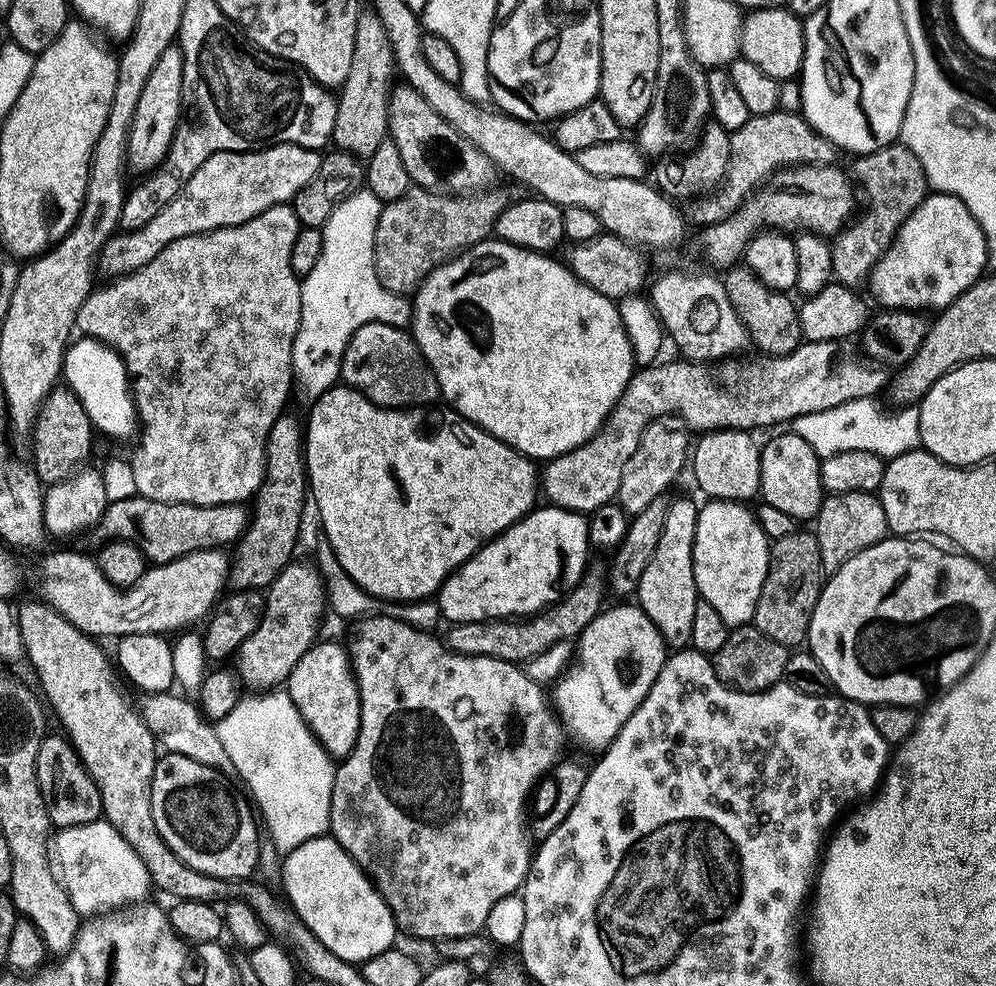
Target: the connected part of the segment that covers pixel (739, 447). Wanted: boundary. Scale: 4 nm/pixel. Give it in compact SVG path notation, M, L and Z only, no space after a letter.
M719 428L717 432L706 432L695 441L690 452L690 472L696 484L713 500L752 502L760 496L762 462L761 445L751 431L742 428Z

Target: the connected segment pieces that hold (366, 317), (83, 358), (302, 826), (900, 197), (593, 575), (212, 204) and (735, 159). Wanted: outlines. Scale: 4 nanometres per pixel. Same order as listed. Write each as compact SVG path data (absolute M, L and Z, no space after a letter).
M367 190L352 192L342 202L338 202L338 206L334 206L334 214L330 214L322 229L322 255L314 270L310 270L310 274L301 279L302 310L298 334L292 347L292 374L295 387L301 388L308 395L309 401L314 401L326 390L337 387L347 343L360 326L380 322L407 329L412 323L412 300L408 296L399 296L396 292L386 290L386 286L378 282L378 274L374 270L374 230L378 226L381 207L379 198Z
M76 338L68 345L64 353L62 380L70 391L82 402L97 433L105 432L116 440L128 440L137 435L138 417L136 404L132 400L132 386L124 359L116 349L101 340Z
M287 691L245 695L226 718L215 721L214 727L222 746L226 746L226 754L230 754L232 772L240 775L254 804L256 799L263 827L268 827L267 839L279 853L290 853L302 842L328 832L336 764L309 730Z
M899 142L865 156L856 156L854 162L856 165L850 172L859 191L864 191L864 200L862 196L862 207L858 215L836 233L831 245L833 277L839 283L856 290L861 287L859 284L863 280L865 283L871 277L874 266L882 258L882 254L886 254L906 218L910 218L916 207L929 196L930 185L922 170L922 162L918 162L914 150Z
M595 566L585 571L584 577L557 604L524 619L505 618L503 620L479 620L449 627L446 643L454 652L467 656L493 656L499 660L509 660L511 664L523 665L534 659L555 643L563 640L575 641L590 626L594 617L602 611L600 599L606 593L606 572Z
M270 144L267 148L257 148L255 152L210 154L210 158L194 170L180 193L170 198L170 202L166 202L150 222L146 222L146 226L133 232L117 231L108 239L100 251L99 271L109 272L112 278L127 276L129 272L146 266L146 262L158 258L158 254L162 254L170 242L178 242L178 238L238 226L250 222L250 218L264 210L270 210L270 206L291 202L298 190L318 174L321 159L317 149L293 144Z
M777 110L770 114L749 115L746 126L730 135L730 162L722 183L712 198L696 198L686 208L686 216L699 226L722 222L735 213L769 178L783 169L799 168L801 165L835 165L838 149L822 134L804 120L799 111Z

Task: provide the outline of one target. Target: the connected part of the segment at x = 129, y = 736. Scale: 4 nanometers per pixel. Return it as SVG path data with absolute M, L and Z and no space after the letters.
M35 599L18 608L24 656L36 671L43 699L50 708L52 706L65 728L67 739L100 787L103 819L126 838L134 854L142 858L149 881L155 887L157 884L166 895L176 900L197 900L210 905L215 905L216 900L227 901L233 895L233 881L203 876L198 870L188 868L176 857L174 850L166 846L162 834L158 834L158 826L154 826L152 779L158 759L158 741L146 726L139 707L131 704L127 694L120 689L121 681L109 653L107 656L93 637L78 630L78 626L58 614L58 610L44 603L43 599Z

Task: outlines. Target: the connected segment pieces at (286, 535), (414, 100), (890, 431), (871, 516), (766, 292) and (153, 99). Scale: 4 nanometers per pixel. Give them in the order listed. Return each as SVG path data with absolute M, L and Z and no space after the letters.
M291 410L281 412L270 426L264 447L264 481L250 504L248 529L236 541L230 556L228 584L237 592L264 590L294 559L292 551L304 520L304 500L309 499L308 469L304 466L305 425Z
M400 82L393 87L392 95L389 98L389 122L388 136L397 146L398 156L402 158L402 165L405 166L406 174L409 175L411 183L422 190L440 194L445 191L444 180L436 173L436 164L428 157L428 147L431 144L445 144L450 151L456 155L456 160L460 163L460 169L457 170L456 176L448 180L447 191L452 194L476 194L481 190L488 190L492 183L498 177L498 168L492 164L482 150L478 150L418 90L414 90L408 84Z
M852 399L833 410L800 415L792 430L808 442L821 459L846 450L866 450L883 460L915 451L920 445L920 411L914 406L884 410L877 399Z
M847 492L846 494L825 495L822 506L818 510L814 521L814 531L818 538L820 561L825 573L828 574L836 572L846 561L854 558L854 554L874 546L879 540L885 539L889 535L886 510L882 510L882 502L879 495L870 492Z
M733 266L723 273L724 289L726 290L726 298L730 298L730 306L734 306L734 310L738 314L738 318L746 326L748 337L753 345L757 344L762 351L768 352L769 357L785 356L793 352L796 347L802 342L800 335L800 318L798 315L797 301L792 301L793 298L789 293L776 292L773 288L767 288L756 275L743 266Z
M173 46L162 53L150 79L146 82L141 96L138 98L138 108L134 110L134 122L130 126L128 135L127 167L139 174L147 174L157 168L164 160L168 147L176 133L176 126L182 119L182 54L179 47Z

